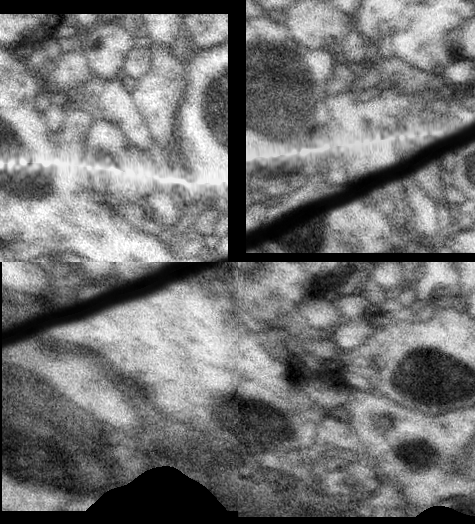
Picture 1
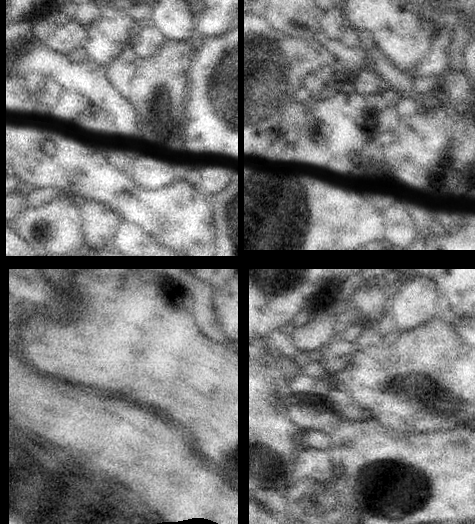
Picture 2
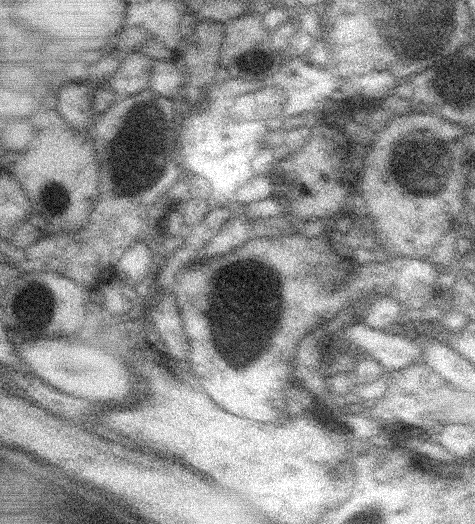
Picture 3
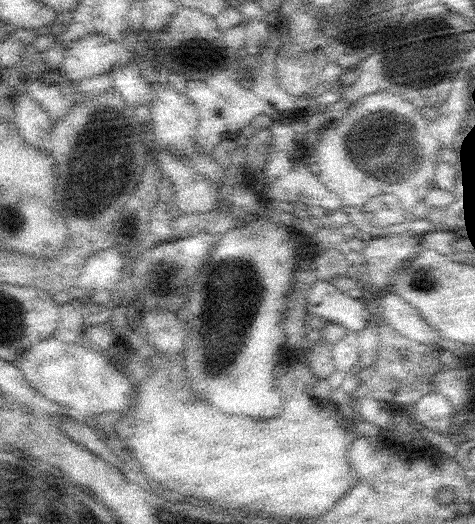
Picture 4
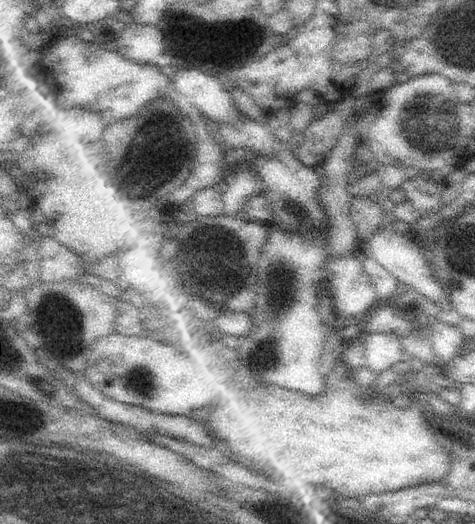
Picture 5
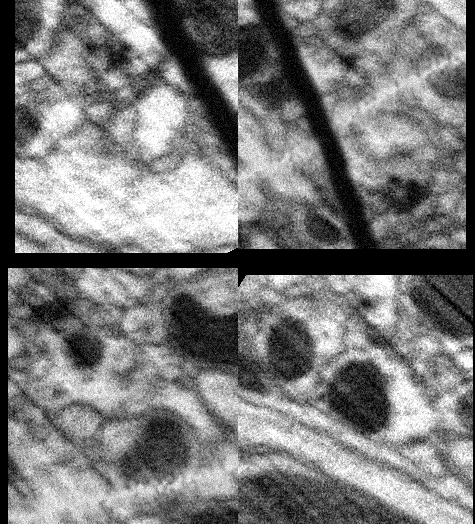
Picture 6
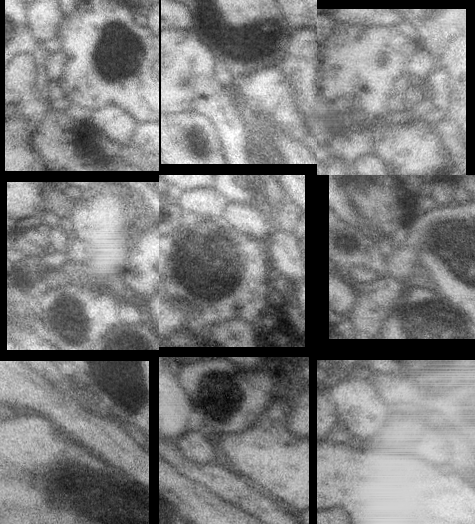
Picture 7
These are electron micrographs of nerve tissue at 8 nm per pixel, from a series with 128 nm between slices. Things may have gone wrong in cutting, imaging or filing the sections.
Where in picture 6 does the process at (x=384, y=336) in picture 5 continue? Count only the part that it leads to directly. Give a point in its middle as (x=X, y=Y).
(x=164, y=112)

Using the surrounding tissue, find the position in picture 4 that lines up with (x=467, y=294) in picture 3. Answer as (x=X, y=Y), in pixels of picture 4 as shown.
(x=439, y=262)

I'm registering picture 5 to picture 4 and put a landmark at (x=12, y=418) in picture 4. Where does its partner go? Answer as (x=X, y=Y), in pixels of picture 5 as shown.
(x=69, y=411)

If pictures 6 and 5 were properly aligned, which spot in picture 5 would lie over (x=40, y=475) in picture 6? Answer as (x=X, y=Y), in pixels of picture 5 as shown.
(x=58, y=205)

